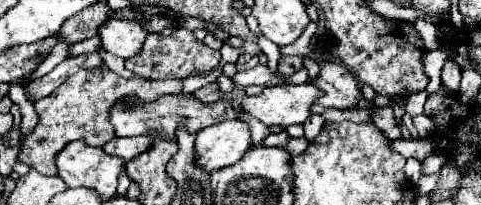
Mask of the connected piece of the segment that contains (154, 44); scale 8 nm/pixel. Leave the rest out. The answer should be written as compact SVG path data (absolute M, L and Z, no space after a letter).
M178 27L170 35L148 33L148 37L142 45L142 51L138 55L126 59L124 65L126 65L126 69L138 73L144 79L168 79L168 77L184 79L188 75L206 75L214 67L218 67L220 65L220 51L206 47L202 41L194 39L192 31Z

